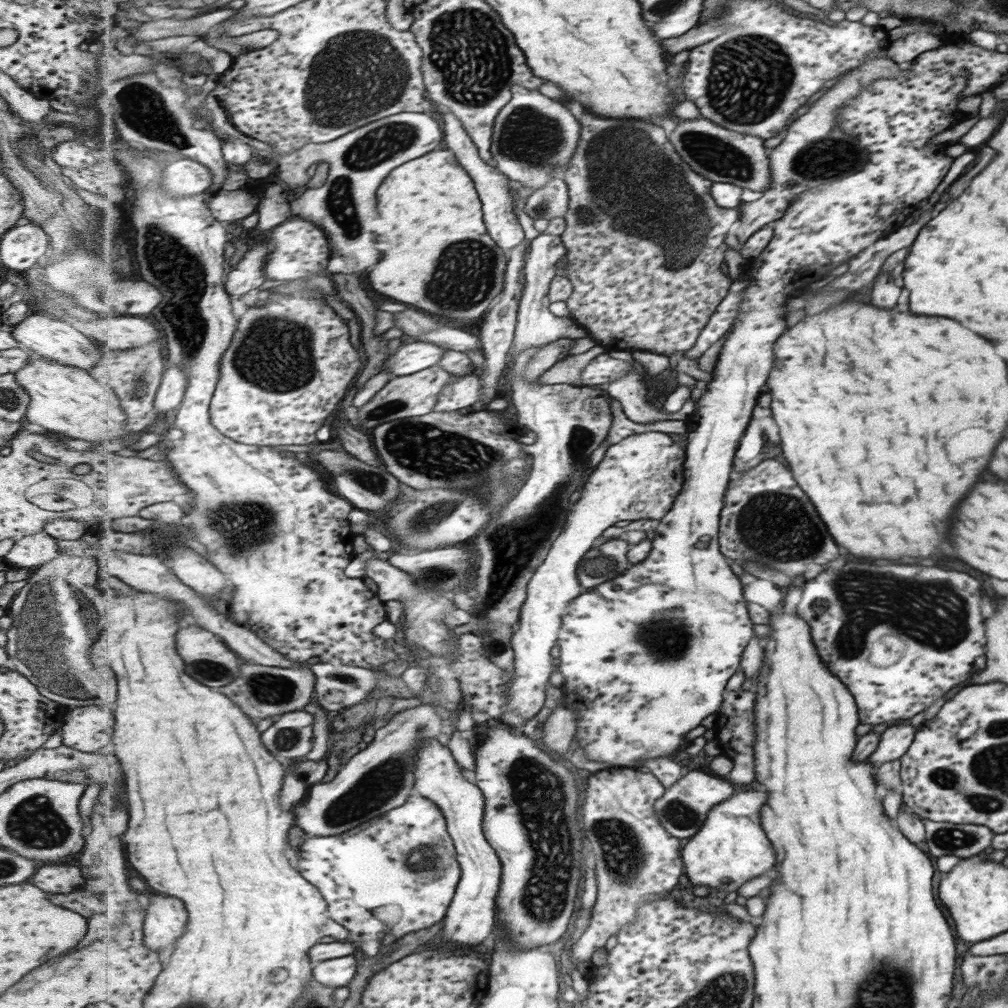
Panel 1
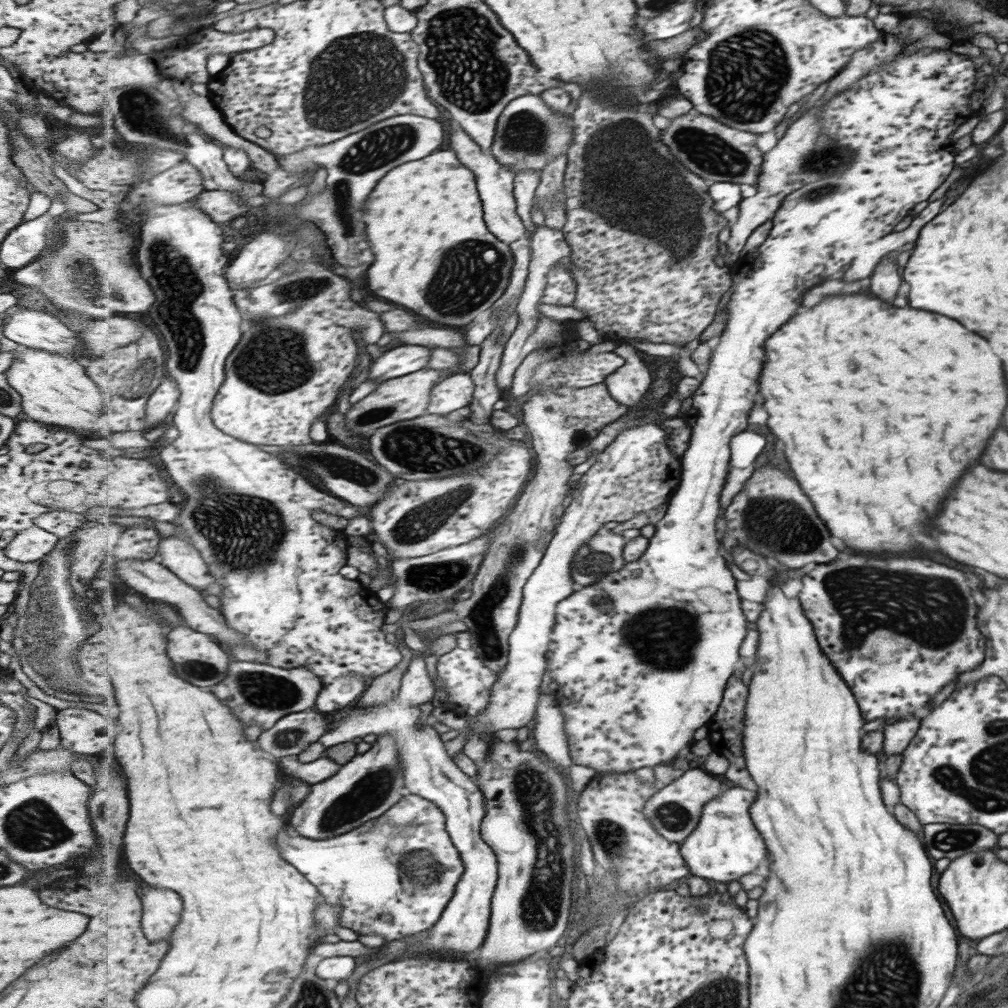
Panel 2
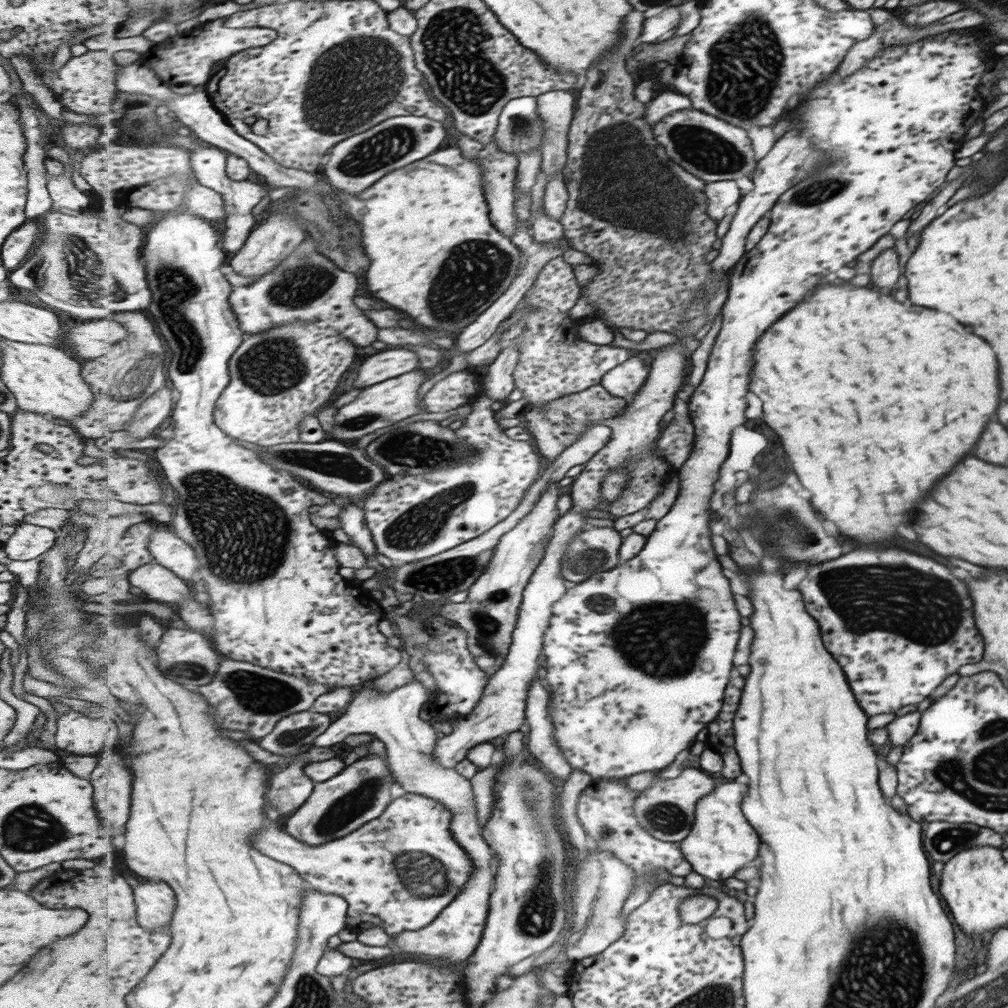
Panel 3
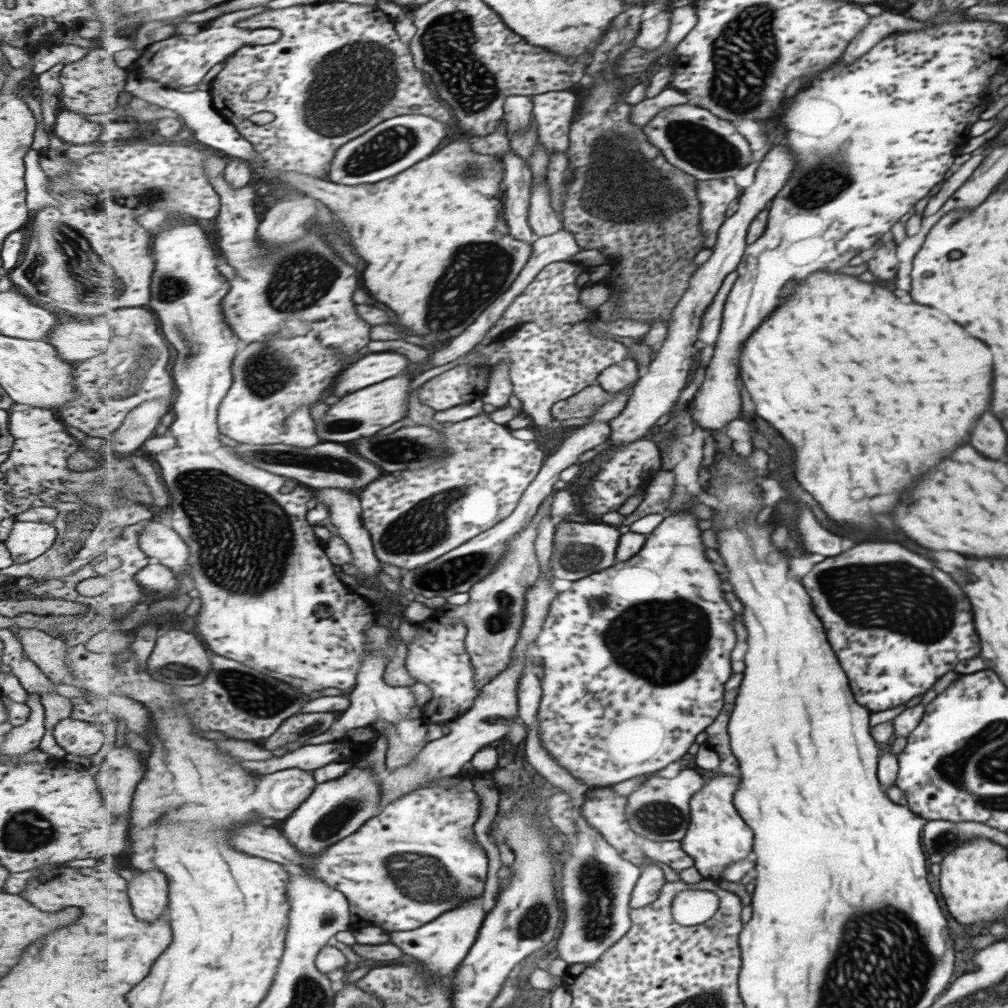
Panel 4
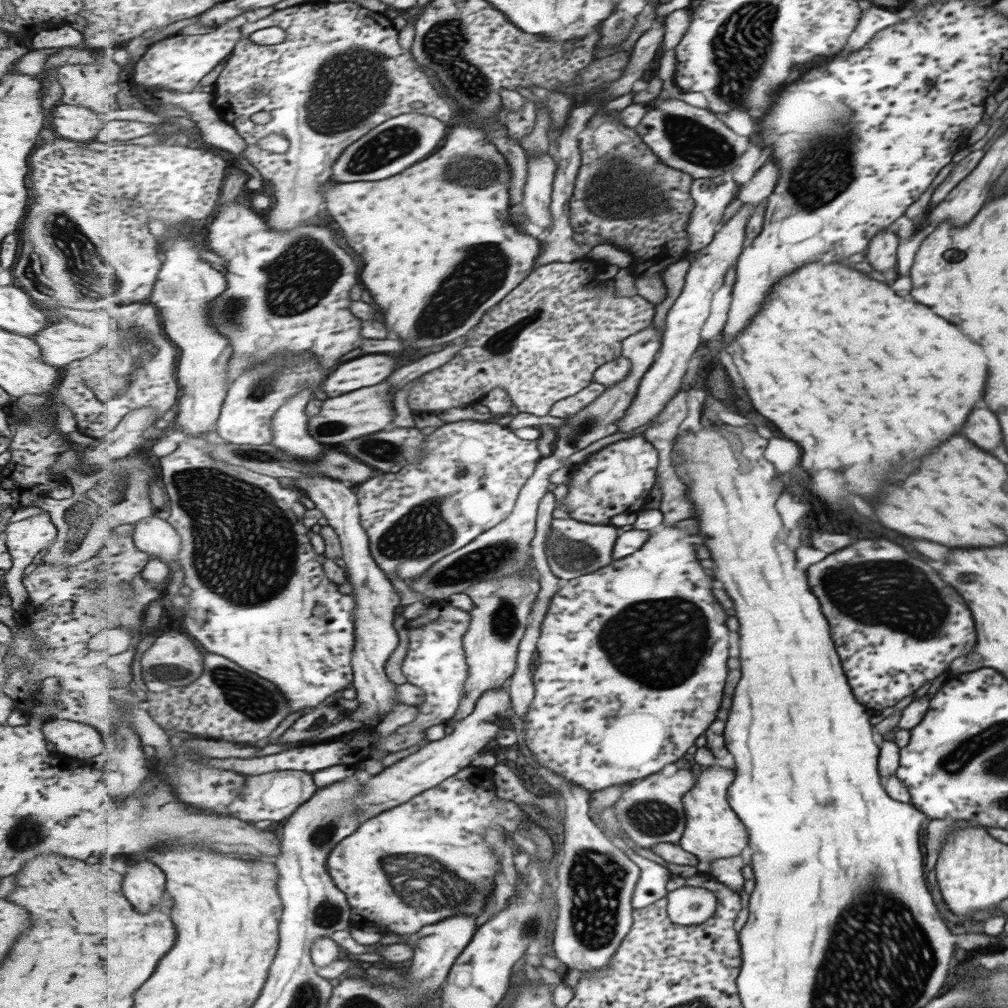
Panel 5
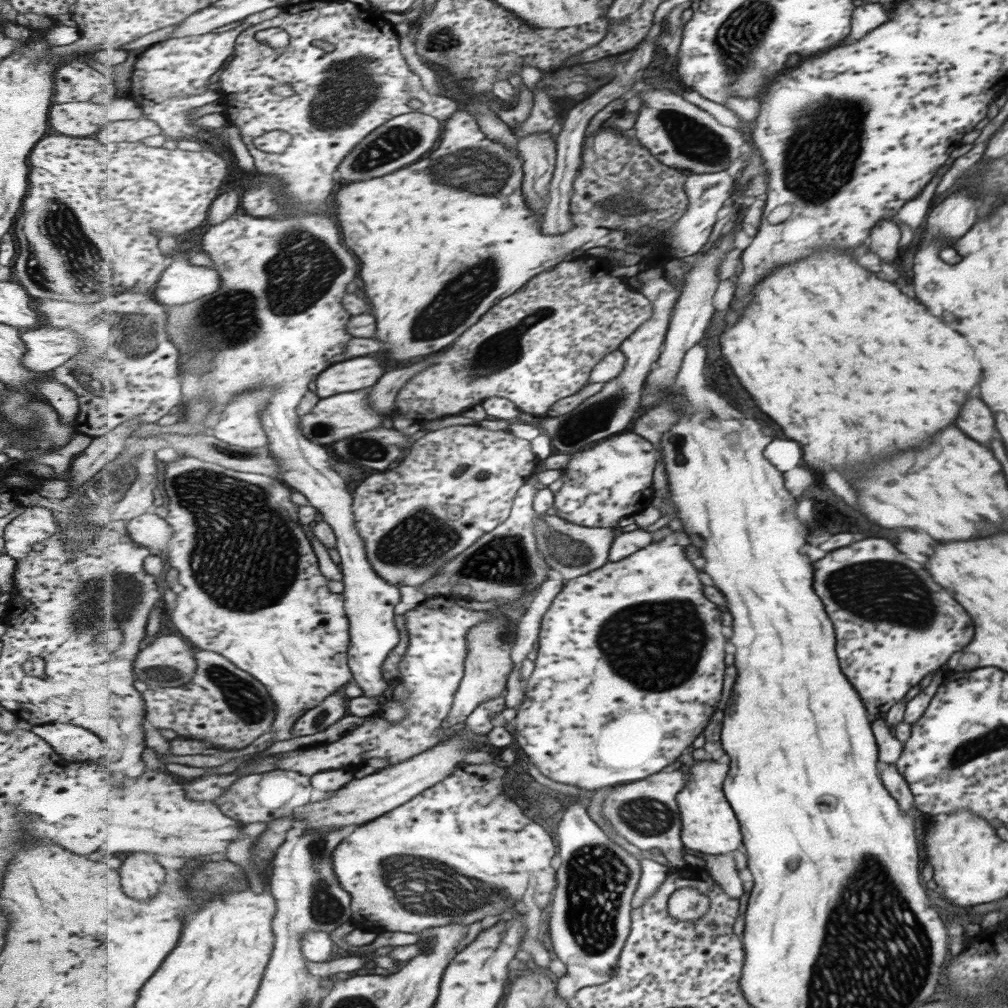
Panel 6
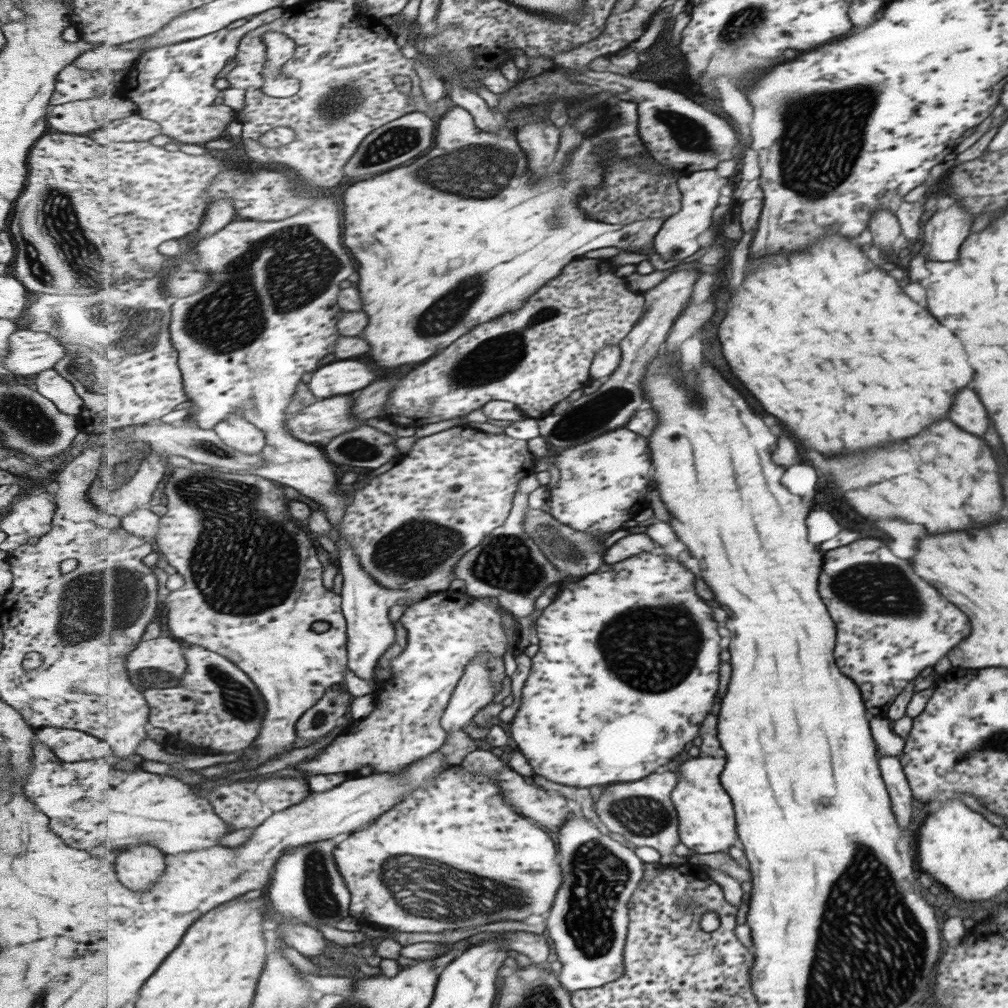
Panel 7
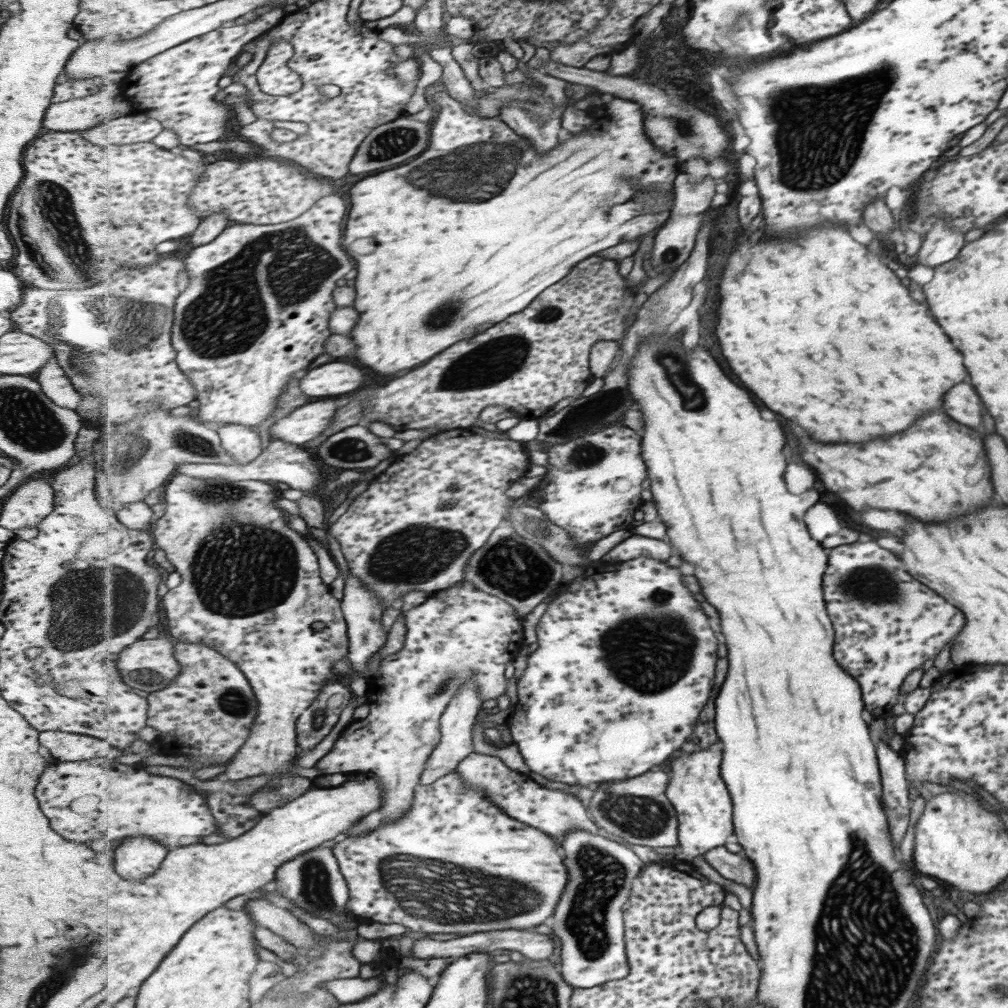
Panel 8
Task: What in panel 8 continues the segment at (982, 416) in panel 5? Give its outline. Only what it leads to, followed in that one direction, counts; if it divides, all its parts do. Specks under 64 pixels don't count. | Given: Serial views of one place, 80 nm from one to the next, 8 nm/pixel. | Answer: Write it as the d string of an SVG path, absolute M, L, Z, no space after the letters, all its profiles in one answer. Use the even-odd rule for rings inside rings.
M965 382L947 392L947 400L943 400L943 412L947 412L947 416L955 416L953 420L959 420L959 424L969 428L979 428L981 424L979 398Z

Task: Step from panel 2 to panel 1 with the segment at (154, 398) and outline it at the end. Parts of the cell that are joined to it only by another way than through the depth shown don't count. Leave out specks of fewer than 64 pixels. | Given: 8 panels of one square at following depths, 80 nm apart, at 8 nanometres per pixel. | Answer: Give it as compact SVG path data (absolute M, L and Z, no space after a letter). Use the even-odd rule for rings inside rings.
M169 365L162 378L158 393L156 394L156 409L158 413L167 410L176 411L186 395L189 376L181 372L179 365Z

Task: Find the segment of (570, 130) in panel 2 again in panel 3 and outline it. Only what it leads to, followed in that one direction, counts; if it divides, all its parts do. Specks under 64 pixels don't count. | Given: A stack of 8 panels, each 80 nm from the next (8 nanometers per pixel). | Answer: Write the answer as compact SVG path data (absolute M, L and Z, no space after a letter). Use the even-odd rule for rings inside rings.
M533 96L507 103L494 136L503 152L519 156L521 153L542 151L546 126L539 116L538 107L538 101Z

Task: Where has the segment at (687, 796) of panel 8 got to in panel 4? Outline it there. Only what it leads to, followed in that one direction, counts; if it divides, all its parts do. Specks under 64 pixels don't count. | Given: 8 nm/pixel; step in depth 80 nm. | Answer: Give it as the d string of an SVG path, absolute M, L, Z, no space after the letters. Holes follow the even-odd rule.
M716 771L716 776L691 799L690 828L681 843L683 851L694 857L694 867L703 878L717 881L728 866L754 853L755 834L734 803L741 781L738 776Z

